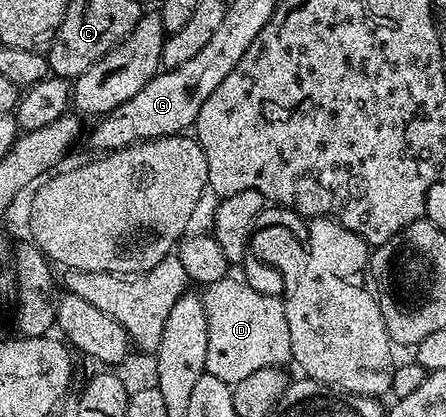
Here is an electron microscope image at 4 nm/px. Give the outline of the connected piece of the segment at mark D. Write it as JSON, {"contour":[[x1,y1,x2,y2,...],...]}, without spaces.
{"contour":[[235,276,223,278,214,284,204,286,202,290,206,320,208,321,208,366,211,367,210,373,218,376,218,380,229,384,234,384,238,380,246,380,246,376,258,372,258,368,270,368,271,366,284,368,292,362,290,327,286,325,285,299,279,294,262,296,258,292,254,292,254,288,250,288,247,281,237,278]]}

